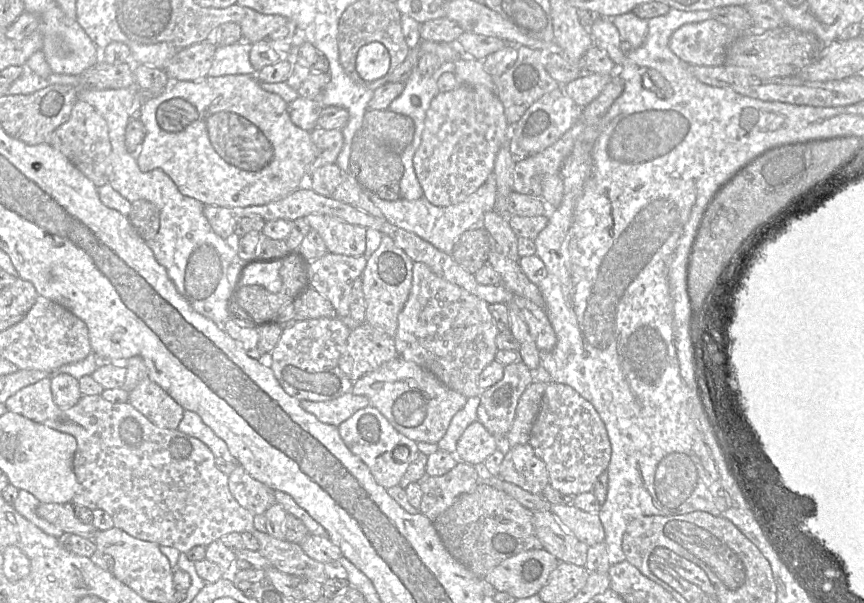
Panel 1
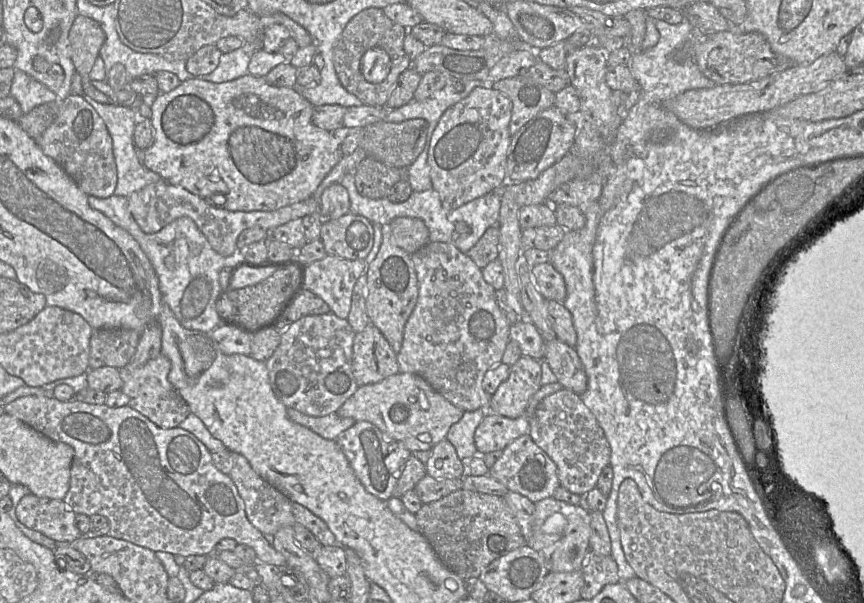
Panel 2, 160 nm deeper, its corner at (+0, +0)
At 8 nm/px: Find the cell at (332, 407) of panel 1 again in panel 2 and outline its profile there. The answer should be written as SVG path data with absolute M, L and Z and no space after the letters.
M287 408L287 416L292 422L310 429L324 439L333 441L356 423L354 419L340 417L337 413L324 417L312 417L292 408Z

